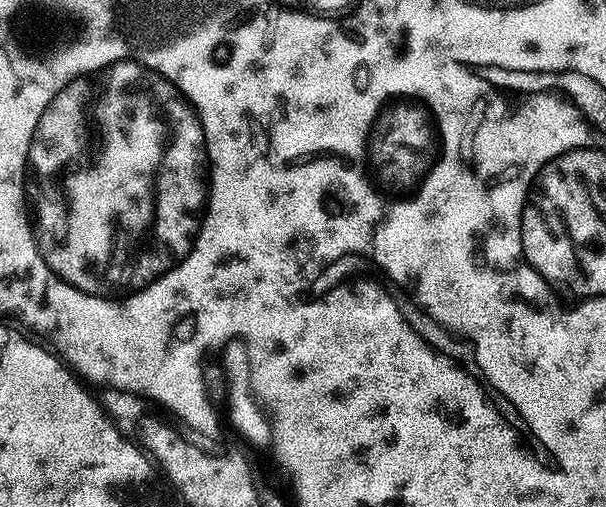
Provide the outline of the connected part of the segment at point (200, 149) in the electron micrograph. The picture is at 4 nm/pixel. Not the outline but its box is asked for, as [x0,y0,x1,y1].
[20,49,214,305]

